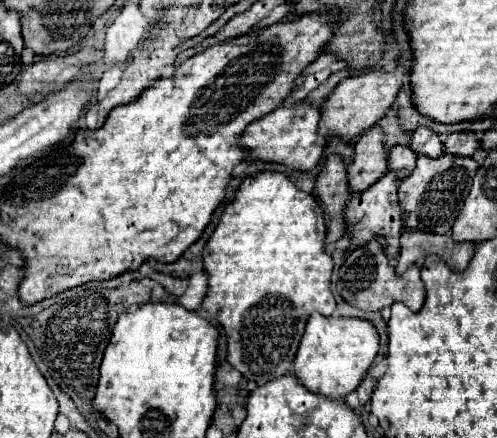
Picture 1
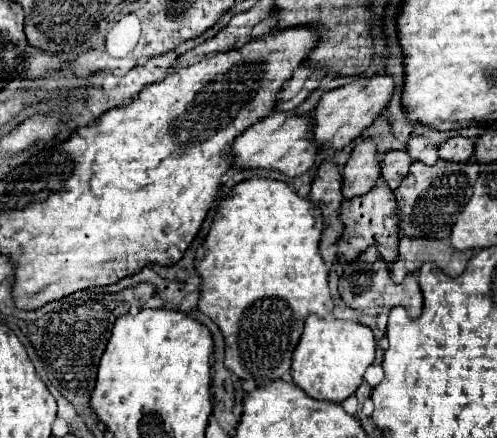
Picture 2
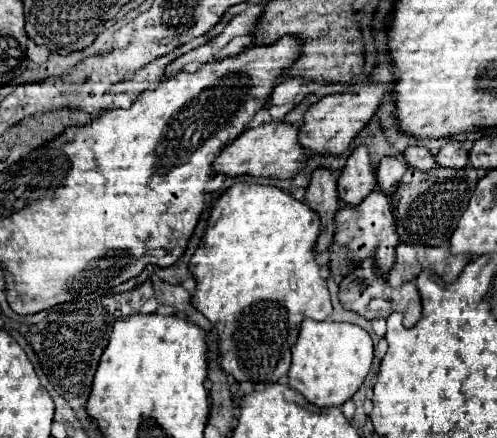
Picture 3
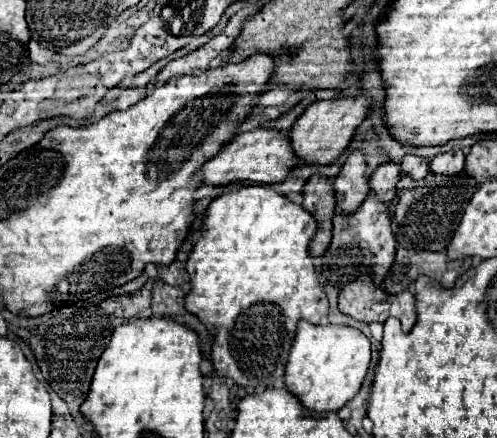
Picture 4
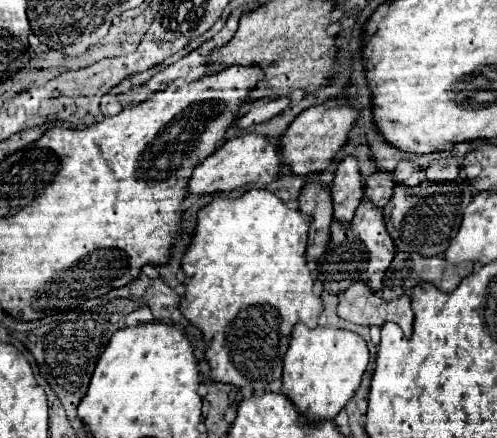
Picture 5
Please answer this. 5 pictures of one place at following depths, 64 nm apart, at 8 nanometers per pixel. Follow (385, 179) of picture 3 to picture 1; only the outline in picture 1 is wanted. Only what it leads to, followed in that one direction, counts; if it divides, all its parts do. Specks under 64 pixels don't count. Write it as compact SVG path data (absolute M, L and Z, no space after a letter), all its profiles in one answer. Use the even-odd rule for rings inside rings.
M394 146L388 152L388 170L396 174L398 180L406 178L416 164L416 154L410 150L410 146Z

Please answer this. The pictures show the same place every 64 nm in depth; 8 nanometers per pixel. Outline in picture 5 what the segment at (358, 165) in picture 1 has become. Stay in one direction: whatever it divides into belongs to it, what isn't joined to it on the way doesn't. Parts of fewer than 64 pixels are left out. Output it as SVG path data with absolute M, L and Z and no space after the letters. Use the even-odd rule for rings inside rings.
M346 156L338 164L336 176L330 184L330 194L334 202L334 220L340 220L342 224L350 222L358 204L364 198L364 184L360 180L356 158Z

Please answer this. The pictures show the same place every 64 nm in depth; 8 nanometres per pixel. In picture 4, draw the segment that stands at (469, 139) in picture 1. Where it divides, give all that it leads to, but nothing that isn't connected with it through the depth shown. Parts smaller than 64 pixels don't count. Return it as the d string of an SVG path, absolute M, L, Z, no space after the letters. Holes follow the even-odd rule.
M450 150L446 154L434 156L430 160L430 172L440 176L456 176L464 170L464 154L462 150Z

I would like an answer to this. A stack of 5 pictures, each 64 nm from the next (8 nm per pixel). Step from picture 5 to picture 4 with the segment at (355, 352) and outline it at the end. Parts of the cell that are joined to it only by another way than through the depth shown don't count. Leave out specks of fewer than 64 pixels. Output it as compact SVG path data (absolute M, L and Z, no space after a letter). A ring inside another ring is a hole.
M300 320L286 362L286 390L290 390L310 412L338 412L360 390L370 366L370 340L348 326L314 326Z

